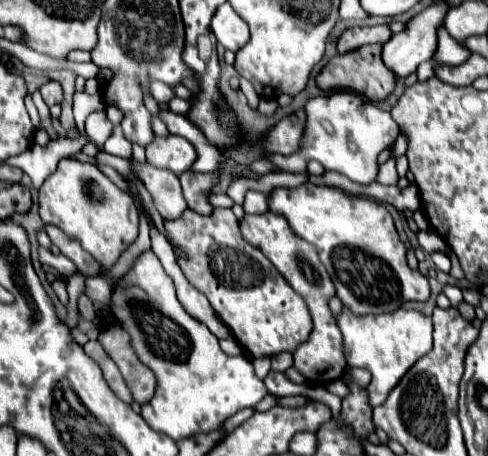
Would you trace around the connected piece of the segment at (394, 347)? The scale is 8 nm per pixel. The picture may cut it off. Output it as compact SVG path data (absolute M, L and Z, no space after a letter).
M344 306L336 320L344 338L346 364L366 368L372 374L372 380L368 384L372 408L380 406L388 398L390 390L408 372L408 368L412 368L416 360L420 360L424 354L432 350L432 320L416 310L398 308L390 314L356 316L352 310Z

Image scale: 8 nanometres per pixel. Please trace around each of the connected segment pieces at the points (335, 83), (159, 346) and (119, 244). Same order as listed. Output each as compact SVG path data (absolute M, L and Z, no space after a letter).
M366 44L366 46L360 46L352 52L334 56L322 68L322 72L316 76L316 82L322 90L348 88L348 90L354 90L354 92L366 96L372 102L380 102L380 100L386 100L392 94L392 90L396 86L396 76L382 62L382 46L380 44Z
M152 250L140 254L132 270L120 280L110 298L110 312L120 322L120 326L130 334L132 348L140 362L148 366L156 378L158 388L154 398L142 406L142 418L156 432L166 434L172 440L182 440L198 432L212 432L222 426L230 416L242 408L256 406L266 394L264 382L254 374L254 366L244 356L228 356L220 350L218 338L194 316L190 316L180 304L172 278L164 272L160 260Z
M68 158L60 160L58 170L44 180L38 192L44 224L54 224L78 240L102 264L102 270L112 268L120 254L138 238L138 210L132 198L112 184L94 164Z

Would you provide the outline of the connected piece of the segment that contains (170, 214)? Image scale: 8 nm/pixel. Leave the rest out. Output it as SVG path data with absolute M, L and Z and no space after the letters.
M130 158L130 170L150 192L154 208L160 212L162 220L178 220L184 210L188 210L188 204L182 196L180 180L172 170L156 168L134 158Z

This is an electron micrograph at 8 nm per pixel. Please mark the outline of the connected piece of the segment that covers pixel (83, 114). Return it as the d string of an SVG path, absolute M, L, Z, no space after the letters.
M76 92L73 97L73 115L78 131L86 135L84 129L86 118L93 111L104 108L105 106L100 95L89 96L84 92Z

